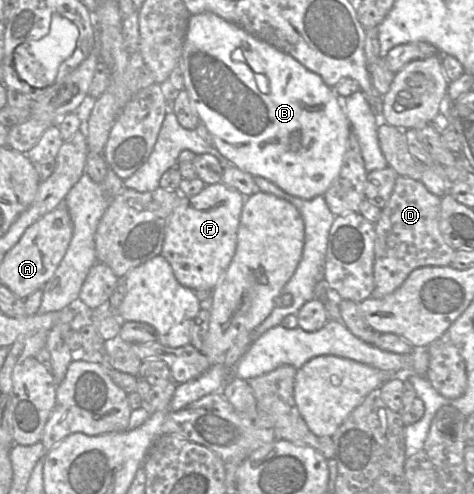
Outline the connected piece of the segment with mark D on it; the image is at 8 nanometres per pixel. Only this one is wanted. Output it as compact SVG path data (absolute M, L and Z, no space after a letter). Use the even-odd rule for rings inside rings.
M397 177L393 192L375 224L375 286L371 297L382 298L393 293L419 267L451 265L455 250L440 231L440 210L441 198L432 194L420 180Z

